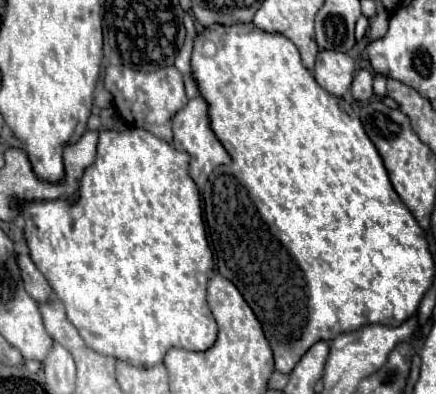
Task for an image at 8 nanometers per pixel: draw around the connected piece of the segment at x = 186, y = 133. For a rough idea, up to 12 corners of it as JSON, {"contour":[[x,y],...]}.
{"contour":[[195,96],[173,116],[173,146],[191,156],[201,188],[231,156],[209,124],[209,104]]}

